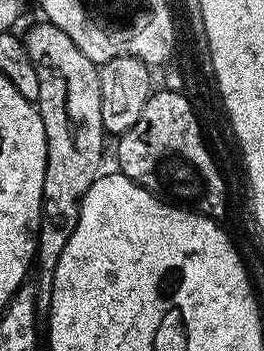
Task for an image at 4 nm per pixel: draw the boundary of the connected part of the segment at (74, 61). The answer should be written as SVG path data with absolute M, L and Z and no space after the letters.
M42 20L23 40L31 63L39 74L39 99L35 103L43 119L47 135L47 167L43 179L41 200L41 226L37 228L37 255L35 258L35 288L37 312L48 314L53 294L55 267L59 255L71 239L71 231L79 223L79 211L91 183L95 183L101 169L101 156L105 153L107 134L103 127L103 103L99 95L99 69L93 64L64 31L49 21Z

